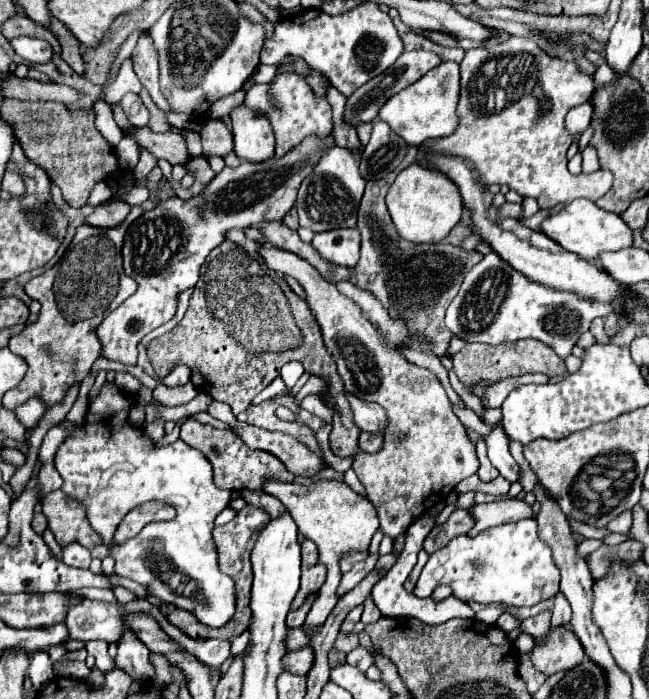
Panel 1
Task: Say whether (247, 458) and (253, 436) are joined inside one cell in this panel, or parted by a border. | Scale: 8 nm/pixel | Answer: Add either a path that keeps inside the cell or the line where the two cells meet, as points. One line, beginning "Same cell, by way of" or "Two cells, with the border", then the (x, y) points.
Two cells, with the border (232, 430), (240, 439), (243, 439), (243, 442), (250, 449), (268, 451), (268, 453), (276, 455), (284, 463), (286, 469), (295, 476)

